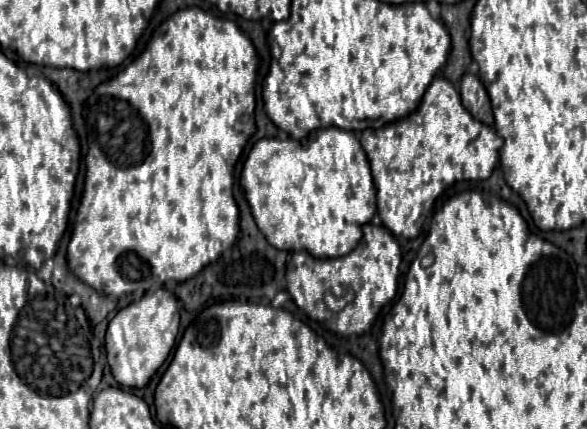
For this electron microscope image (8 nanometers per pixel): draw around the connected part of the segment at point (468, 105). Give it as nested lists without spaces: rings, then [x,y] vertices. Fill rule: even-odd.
[[[467,73],[461,81],[461,101],[465,105],[465,109],[479,119],[481,123],[493,127],[493,111],[491,111],[491,101],[487,95],[485,85],[481,83],[481,79],[473,73]]]

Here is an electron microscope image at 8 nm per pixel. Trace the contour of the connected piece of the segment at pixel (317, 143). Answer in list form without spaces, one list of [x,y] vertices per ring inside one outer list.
[[[337,127],[309,133],[305,145],[295,139],[257,141],[245,159],[241,185],[257,227],[267,241],[281,251],[305,249],[307,253],[313,253],[313,257],[341,257],[341,253],[349,253],[349,249],[361,241],[361,225],[371,223],[377,211],[377,189],[365,151],[351,131]]]

